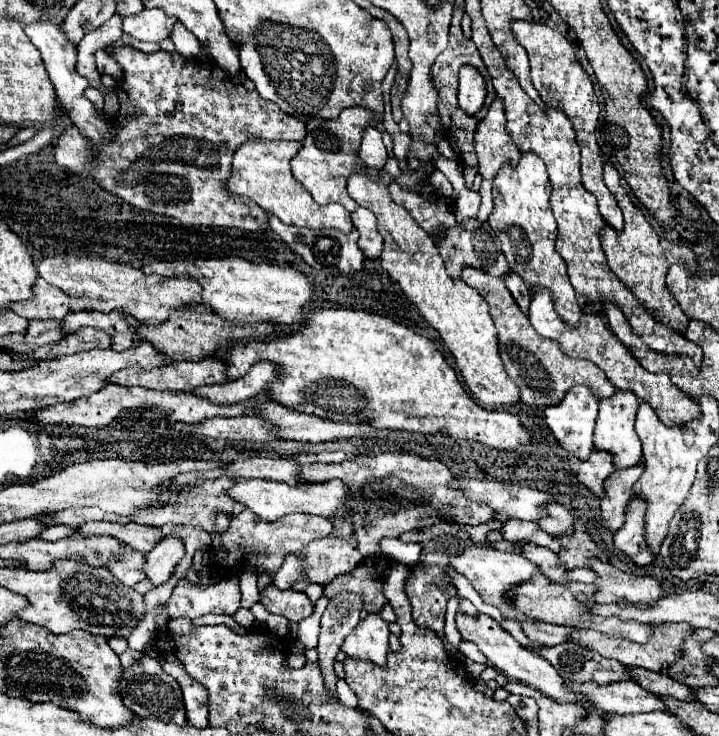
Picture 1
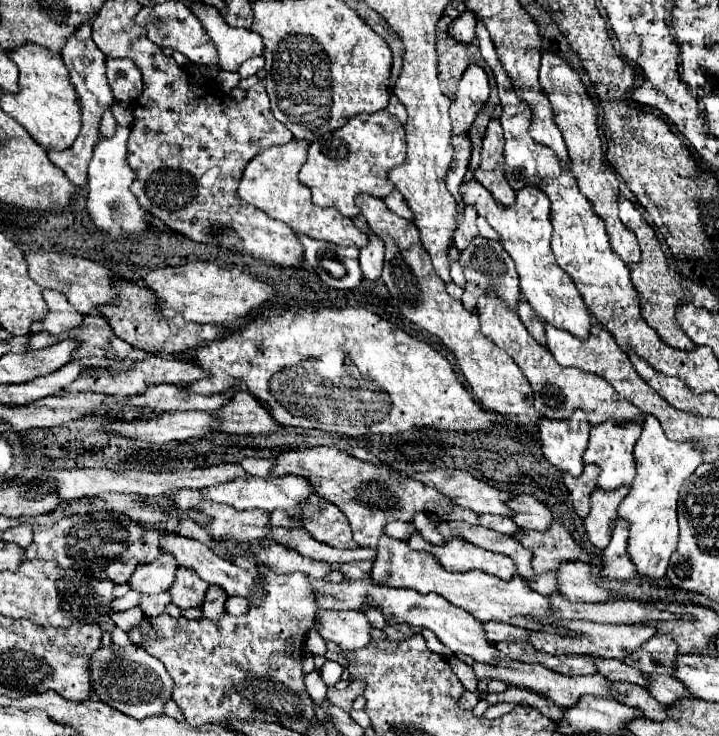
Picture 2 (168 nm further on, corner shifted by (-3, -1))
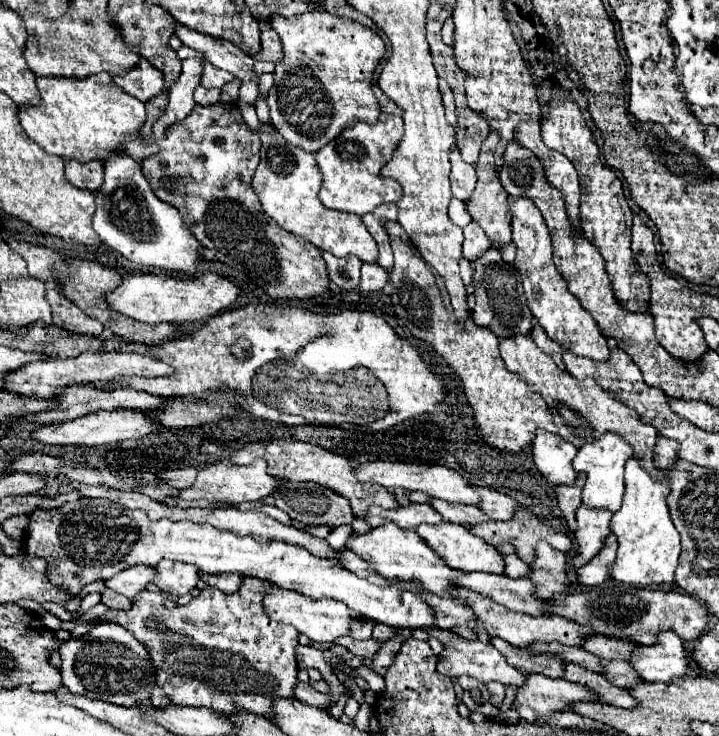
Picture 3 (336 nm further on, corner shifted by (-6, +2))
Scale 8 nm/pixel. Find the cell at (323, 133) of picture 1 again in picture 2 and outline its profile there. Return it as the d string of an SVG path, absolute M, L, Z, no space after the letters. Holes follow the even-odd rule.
M385 109L371 113L371 115L361 113L361 115L351 117L345 127L323 135L319 141L315 141L309 147L309 157L299 173L299 179L311 189L315 205L333 207L345 217L355 217L355 215L359 215L359 207L355 205L357 195L367 193L367 195L383 199L395 189L387 177L387 171L401 165L403 159L405 159L405 129L403 129L401 121L393 115L389 115L389 111L385 111Z

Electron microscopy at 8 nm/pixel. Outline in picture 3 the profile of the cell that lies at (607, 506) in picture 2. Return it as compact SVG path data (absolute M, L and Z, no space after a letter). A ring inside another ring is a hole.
M580 506L576 510L576 520L578 520L578 530L574 532L574 536L578 540L578 554L572 560L572 564L578 568L588 564L602 550L604 540L610 534L612 512Z

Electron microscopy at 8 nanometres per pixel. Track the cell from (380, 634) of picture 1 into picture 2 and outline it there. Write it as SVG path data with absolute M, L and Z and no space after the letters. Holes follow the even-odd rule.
M319 609L315 623L319 623L319 635L325 641L333 641L345 651L355 651L371 643L371 625L365 613Z

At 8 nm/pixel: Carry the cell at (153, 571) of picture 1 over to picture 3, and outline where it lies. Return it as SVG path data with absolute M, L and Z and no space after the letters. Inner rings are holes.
M144 564L132 566L128 570L122 570L120 574L112 576L110 580L106 580L106 586L112 588L114 592L120 592L128 598L136 598L148 584L152 584L152 580L156 578L156 570Z

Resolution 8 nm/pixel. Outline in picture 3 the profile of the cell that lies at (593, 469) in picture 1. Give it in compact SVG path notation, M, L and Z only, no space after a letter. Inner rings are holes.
M578 474L574 486L556 486L558 496L558 508L562 510L562 518L566 520L570 530L576 530L576 508L582 504L582 488L584 488L584 476Z

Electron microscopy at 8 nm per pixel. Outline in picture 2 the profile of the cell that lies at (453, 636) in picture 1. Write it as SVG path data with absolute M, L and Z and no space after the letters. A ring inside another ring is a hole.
M381 535L377 543L377 551L379 555L373 563L373 583L391 585L391 587L407 587L423 595L437 593L445 597L449 603L471 613L481 623L503 621L503 623L523 627L523 629L553 631L551 625L541 625L541 623L527 619L527 615L537 617L537 619L553 619L553 611L549 607L549 599L531 591L527 585L523 585L519 575L515 575L511 581L503 581L485 571L451 573L451 571L445 571L429 551L415 551L407 545L407 541L397 541L387 535Z

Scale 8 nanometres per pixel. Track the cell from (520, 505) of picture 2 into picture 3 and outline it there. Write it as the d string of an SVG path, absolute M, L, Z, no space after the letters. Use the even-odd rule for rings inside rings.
M478 488L478 492L482 496L480 510L484 510L484 514L488 514L492 520L512 520L514 512L522 508L514 498L494 488Z

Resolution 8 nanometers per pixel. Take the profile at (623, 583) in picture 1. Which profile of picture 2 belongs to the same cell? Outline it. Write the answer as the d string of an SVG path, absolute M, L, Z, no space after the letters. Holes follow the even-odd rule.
M569 561L569 563L561 563L561 567L557 567L557 571L553 571L557 575L557 587L561 587L561 595L573 603L605 603L611 593L599 589L593 579L591 579L591 565L583 563L583 561Z

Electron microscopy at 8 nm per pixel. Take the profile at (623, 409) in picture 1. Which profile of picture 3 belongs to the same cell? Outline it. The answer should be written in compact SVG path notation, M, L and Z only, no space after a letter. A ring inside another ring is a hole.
M604 432L596 442L584 444L574 460L574 468L576 472L586 472L586 486L582 490L582 504L590 506L590 508L608 508L612 512L616 512L622 504L622 496L624 496L624 464L626 460L634 454L634 448L626 442L624 436L616 434L616 432Z

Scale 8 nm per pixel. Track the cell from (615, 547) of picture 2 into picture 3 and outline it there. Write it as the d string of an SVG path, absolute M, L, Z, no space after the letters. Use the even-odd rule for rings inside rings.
M610 534L598 556L594 556L586 566L578 568L578 582L586 586L596 586L610 580L610 568L612 562L616 560L616 550L618 550L618 538Z

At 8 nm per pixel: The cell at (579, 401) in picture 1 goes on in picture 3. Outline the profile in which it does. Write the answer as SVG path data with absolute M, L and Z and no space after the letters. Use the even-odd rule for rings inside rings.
M536 432L536 438L532 442L534 462L538 470L544 474L544 478L552 484L574 484L576 472L572 468L572 460L578 452L578 448L570 442L566 442L562 436L552 432Z

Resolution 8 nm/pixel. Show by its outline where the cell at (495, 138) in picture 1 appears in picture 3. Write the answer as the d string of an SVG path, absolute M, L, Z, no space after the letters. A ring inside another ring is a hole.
M490 130L488 138L482 144L480 150L480 158L476 162L476 174L478 174L478 184L474 190L472 200L466 204L466 210L472 214L472 218L480 224L480 228L484 228L484 232L488 234L488 238L492 240L492 246L498 248L498 244L502 242L510 242L510 206L508 206L508 194L504 192L498 172L496 172L496 146L500 142L500 134L496 134L494 130Z

